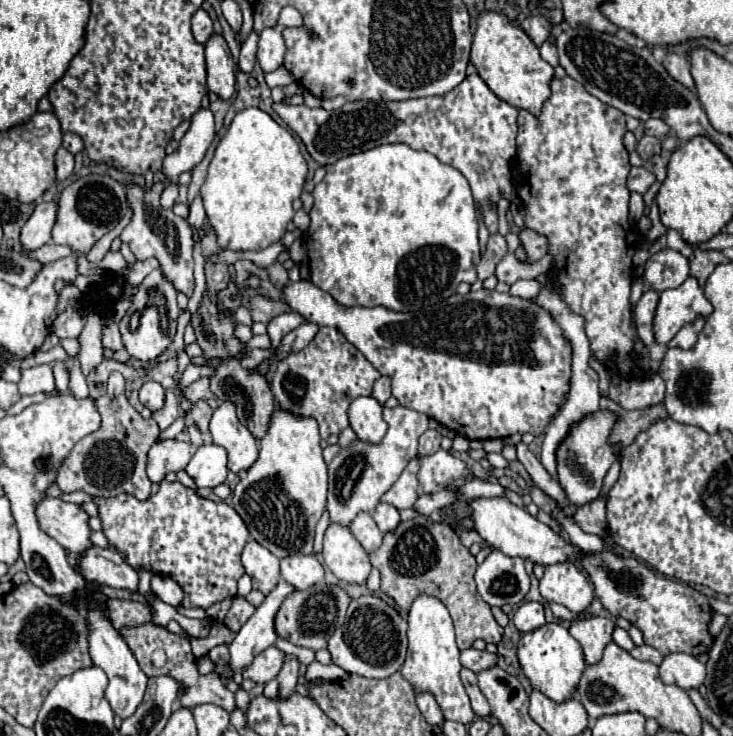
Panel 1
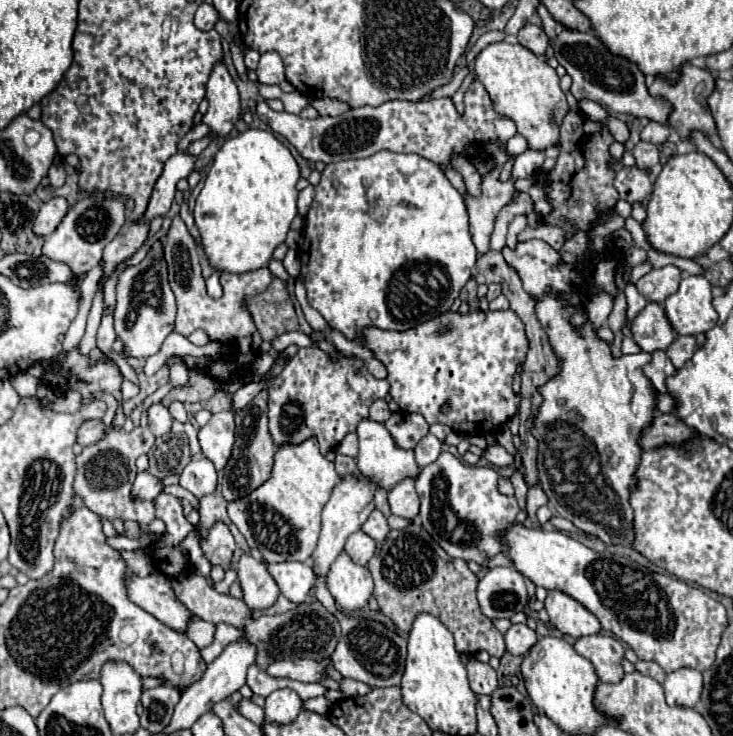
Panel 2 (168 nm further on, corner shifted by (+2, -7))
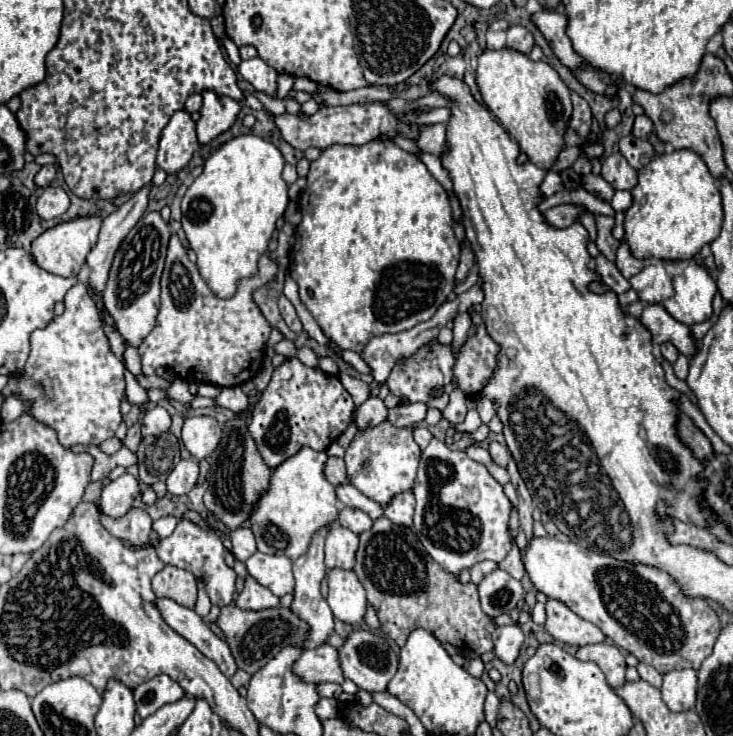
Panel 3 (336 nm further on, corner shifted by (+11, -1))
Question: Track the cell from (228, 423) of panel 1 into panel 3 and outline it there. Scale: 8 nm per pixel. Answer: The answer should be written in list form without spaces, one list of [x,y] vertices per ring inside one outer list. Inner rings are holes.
[[[190,416],[184,420],[182,442],[196,460],[210,456],[218,446],[220,436],[220,424],[212,416]]]

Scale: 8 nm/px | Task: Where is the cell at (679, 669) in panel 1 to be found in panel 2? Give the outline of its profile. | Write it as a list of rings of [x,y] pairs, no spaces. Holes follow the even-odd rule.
[[[679,668],[667,674],[663,682],[663,690],[669,706],[693,708],[701,696],[701,688],[703,688],[703,676],[699,670],[693,668]]]

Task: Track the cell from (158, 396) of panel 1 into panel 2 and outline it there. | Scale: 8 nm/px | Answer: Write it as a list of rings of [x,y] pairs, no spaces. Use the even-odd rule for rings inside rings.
[[[161,402],[151,404],[151,406],[147,408],[147,418],[149,418],[149,430],[151,430],[155,436],[163,436],[163,434],[167,434],[167,432],[171,430],[173,418],[171,418],[169,410],[167,410]]]

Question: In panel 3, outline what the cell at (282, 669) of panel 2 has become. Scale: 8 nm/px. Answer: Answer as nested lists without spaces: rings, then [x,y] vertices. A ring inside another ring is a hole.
[[[324,644],[316,650],[306,650],[298,658],[294,670],[306,682],[318,682],[318,684],[320,682],[336,682],[336,684],[342,684],[346,680],[344,674],[342,674],[338,650],[330,644]]]

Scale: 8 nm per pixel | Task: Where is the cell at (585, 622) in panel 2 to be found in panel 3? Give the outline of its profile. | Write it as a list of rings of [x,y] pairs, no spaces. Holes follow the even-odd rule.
[[[558,600],[546,602],[546,614],[548,614],[546,630],[556,642],[564,642],[570,646],[586,646],[600,644],[606,640],[598,626],[582,620],[566,604]]]

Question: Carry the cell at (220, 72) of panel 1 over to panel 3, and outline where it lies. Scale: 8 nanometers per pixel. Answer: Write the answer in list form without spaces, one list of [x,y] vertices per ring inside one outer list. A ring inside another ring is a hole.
[[[202,92],[202,96],[204,104],[200,110],[196,132],[198,132],[198,142],[208,144],[236,122],[236,116],[240,112],[240,102],[228,96],[216,96],[212,92]]]

